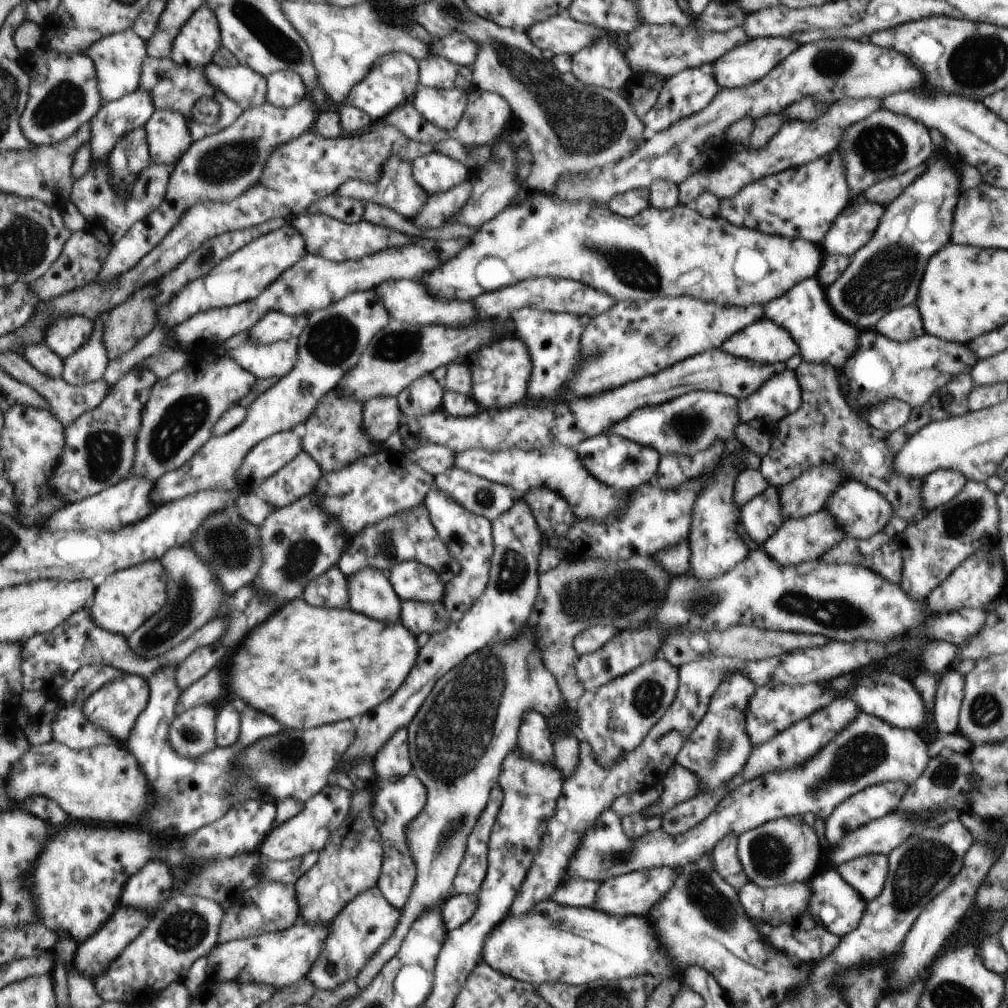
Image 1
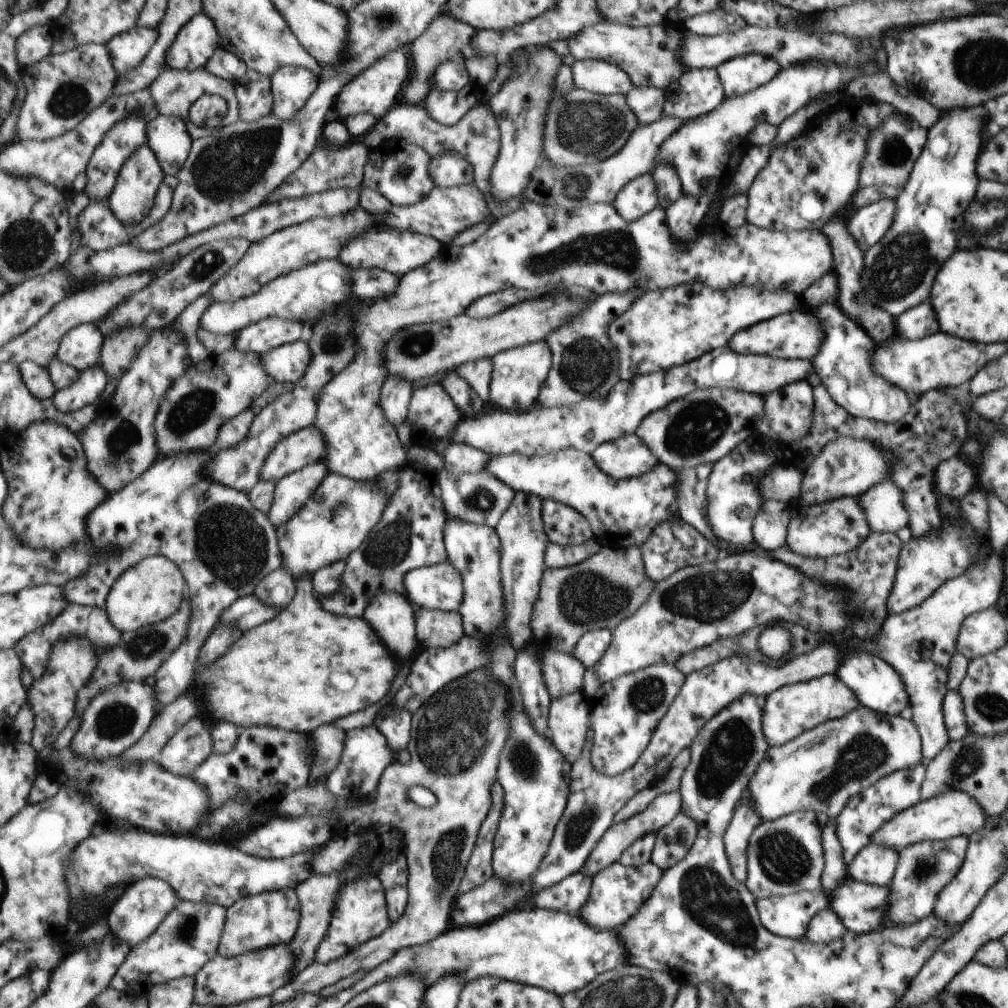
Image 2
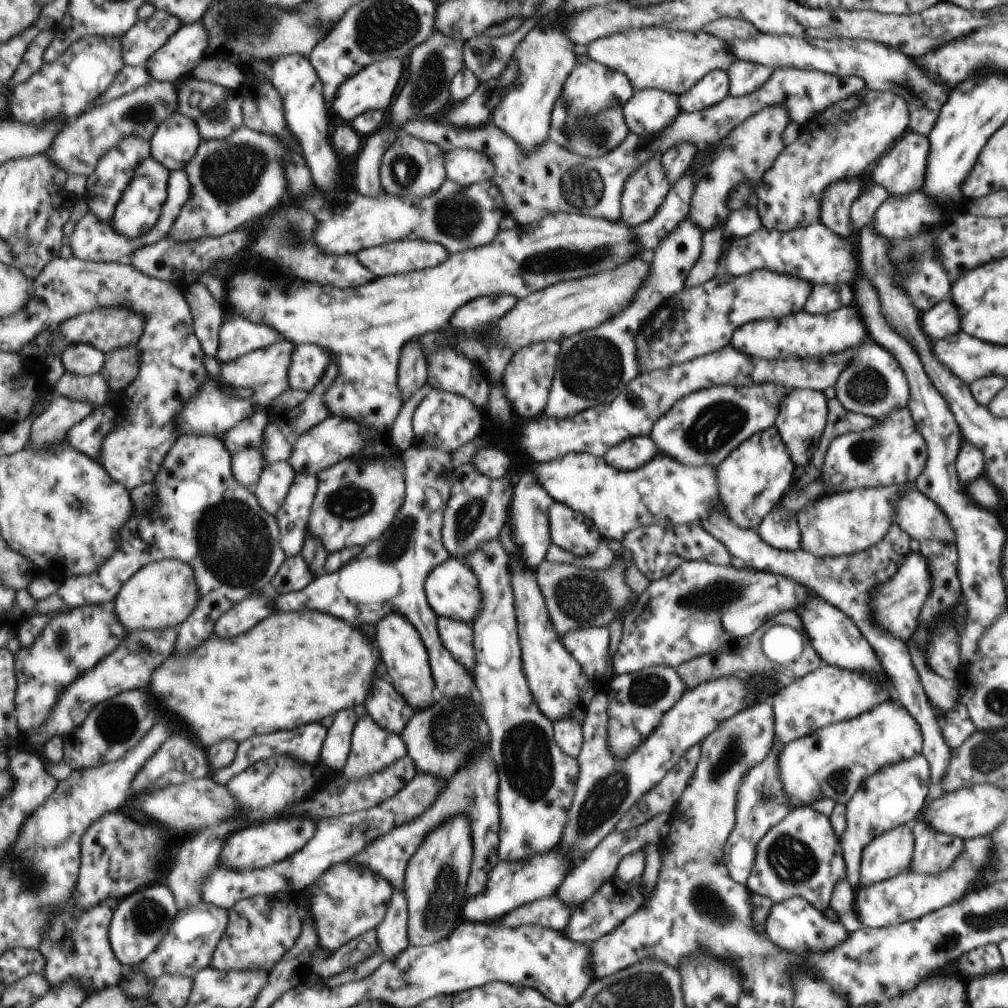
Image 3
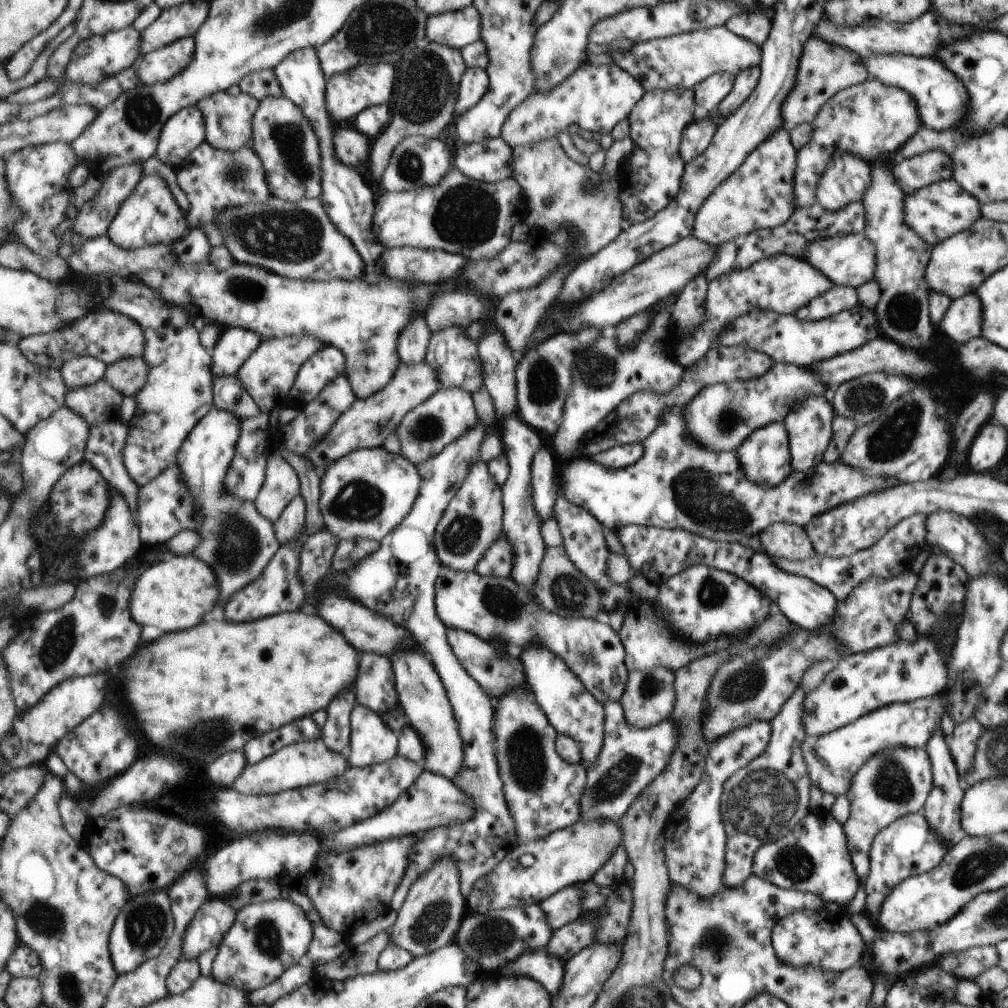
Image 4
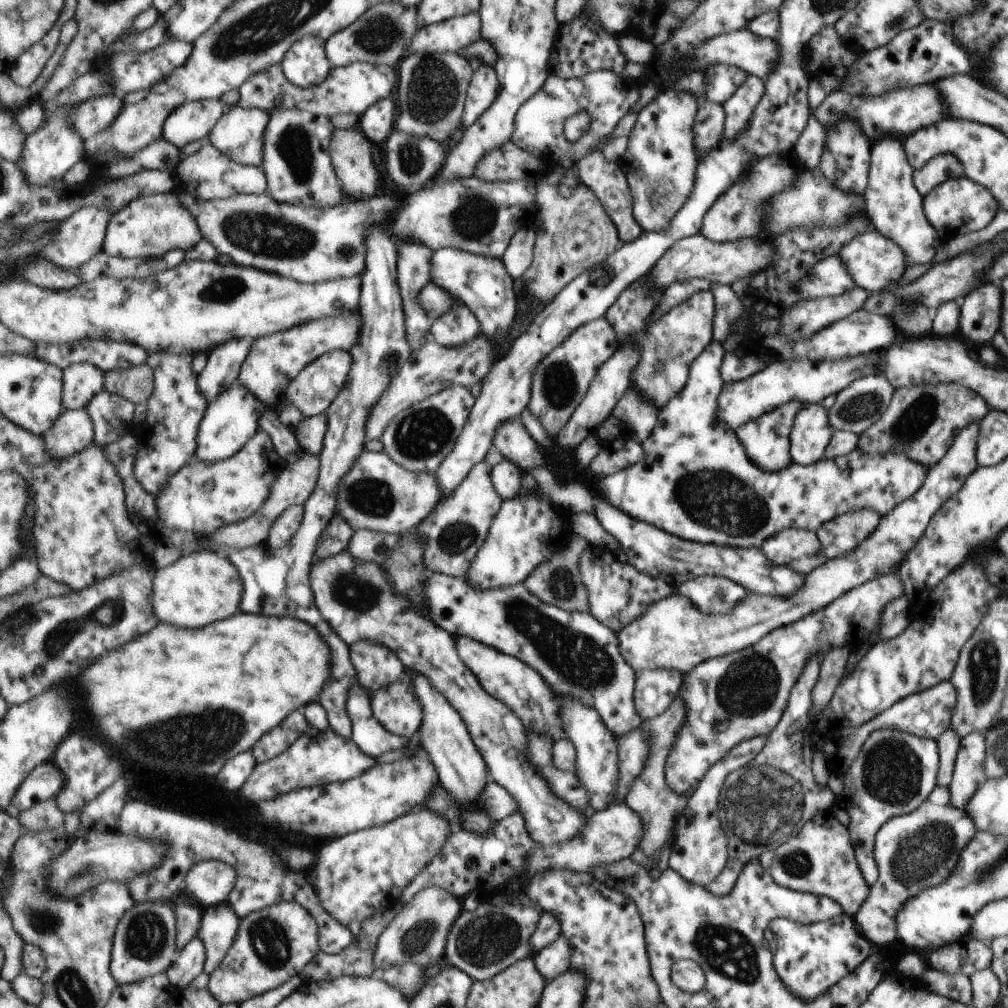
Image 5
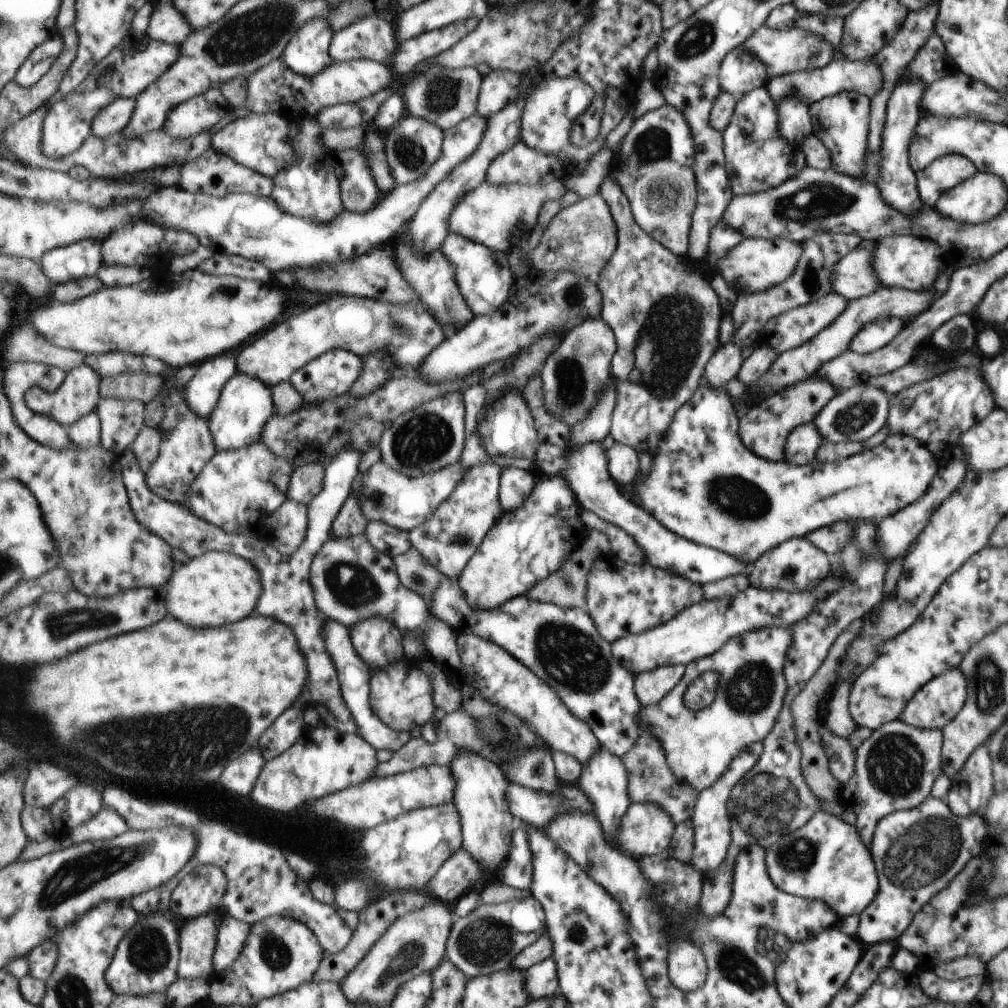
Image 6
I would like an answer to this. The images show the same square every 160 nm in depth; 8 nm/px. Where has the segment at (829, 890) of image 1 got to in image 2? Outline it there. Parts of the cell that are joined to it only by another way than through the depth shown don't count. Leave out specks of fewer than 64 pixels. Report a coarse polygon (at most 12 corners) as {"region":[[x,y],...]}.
{"region":[[847,877],[829,907],[847,931],[883,928],[890,884]]}

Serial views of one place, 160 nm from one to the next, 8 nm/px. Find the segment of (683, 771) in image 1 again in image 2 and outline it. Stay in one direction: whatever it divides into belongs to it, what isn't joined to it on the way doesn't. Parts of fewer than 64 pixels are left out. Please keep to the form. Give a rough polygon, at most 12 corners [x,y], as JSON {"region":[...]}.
{"region":[[678,792],[656,796],[602,834],[578,872],[589,878],[681,810]]}

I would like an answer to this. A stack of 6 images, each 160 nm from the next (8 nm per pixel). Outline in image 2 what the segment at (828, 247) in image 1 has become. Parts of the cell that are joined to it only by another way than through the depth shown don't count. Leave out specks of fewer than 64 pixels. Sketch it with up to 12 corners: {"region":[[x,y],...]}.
{"region":[[895,199],[857,209],[846,222],[858,249],[877,244],[893,225]]}

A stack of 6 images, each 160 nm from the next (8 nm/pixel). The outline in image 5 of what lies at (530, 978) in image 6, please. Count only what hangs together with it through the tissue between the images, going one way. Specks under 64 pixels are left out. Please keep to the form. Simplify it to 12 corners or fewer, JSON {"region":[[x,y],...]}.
{"region":[[559,936],[532,961],[545,982],[568,970],[571,946]]}

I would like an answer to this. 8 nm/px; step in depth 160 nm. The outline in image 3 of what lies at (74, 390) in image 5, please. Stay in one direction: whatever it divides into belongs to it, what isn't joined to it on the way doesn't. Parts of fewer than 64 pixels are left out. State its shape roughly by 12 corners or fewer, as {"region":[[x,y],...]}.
{"region":[[90,343],[71,344],[62,355],[66,372],[101,374],[106,353]]}

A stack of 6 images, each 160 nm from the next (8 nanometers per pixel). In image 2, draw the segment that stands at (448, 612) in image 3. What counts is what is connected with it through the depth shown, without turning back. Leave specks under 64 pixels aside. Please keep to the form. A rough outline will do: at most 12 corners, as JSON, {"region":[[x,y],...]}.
{"region":[[449,560],[407,573],[415,608],[458,611],[464,576]]}

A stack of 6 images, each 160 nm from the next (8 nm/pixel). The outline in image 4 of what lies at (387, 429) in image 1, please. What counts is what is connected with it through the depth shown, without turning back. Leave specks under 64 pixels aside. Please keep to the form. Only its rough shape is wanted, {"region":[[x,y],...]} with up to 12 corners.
{"region":[[425,316],[399,338],[401,360],[425,361],[432,333]]}

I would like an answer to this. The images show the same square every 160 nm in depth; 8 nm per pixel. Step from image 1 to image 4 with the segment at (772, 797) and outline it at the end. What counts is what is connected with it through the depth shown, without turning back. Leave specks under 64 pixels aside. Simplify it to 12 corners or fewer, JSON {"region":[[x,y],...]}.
{"region":[[938,695],[882,706],[807,736],[811,784],[835,797],[875,753],[924,748]]}

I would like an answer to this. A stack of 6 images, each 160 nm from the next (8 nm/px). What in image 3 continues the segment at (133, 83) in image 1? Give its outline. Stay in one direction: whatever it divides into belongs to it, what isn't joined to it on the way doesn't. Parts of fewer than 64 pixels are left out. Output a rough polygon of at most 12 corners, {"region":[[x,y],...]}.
{"region":[[158,10],[122,40],[127,66],[148,62],[181,28],[181,20]]}

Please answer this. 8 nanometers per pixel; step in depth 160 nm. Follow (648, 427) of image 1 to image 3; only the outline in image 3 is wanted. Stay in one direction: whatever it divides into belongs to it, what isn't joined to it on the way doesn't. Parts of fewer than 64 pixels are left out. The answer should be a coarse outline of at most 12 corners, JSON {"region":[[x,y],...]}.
{"region":[[713,386],[648,438],[683,466],[718,466],[770,429],[789,389]]}

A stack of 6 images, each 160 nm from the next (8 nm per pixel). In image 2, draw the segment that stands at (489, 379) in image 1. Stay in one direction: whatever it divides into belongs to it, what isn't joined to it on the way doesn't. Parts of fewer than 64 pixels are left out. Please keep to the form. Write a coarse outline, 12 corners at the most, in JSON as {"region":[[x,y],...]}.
{"region":[[545,341],[492,357],[490,400],[527,410],[553,364]]}

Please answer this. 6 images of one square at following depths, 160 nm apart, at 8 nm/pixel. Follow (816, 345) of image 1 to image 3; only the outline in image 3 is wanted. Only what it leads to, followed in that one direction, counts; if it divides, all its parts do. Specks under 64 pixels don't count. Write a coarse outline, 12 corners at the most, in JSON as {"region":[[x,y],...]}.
{"region":[[866,338],[833,386],[848,412],[881,422],[905,408],[907,380]]}

